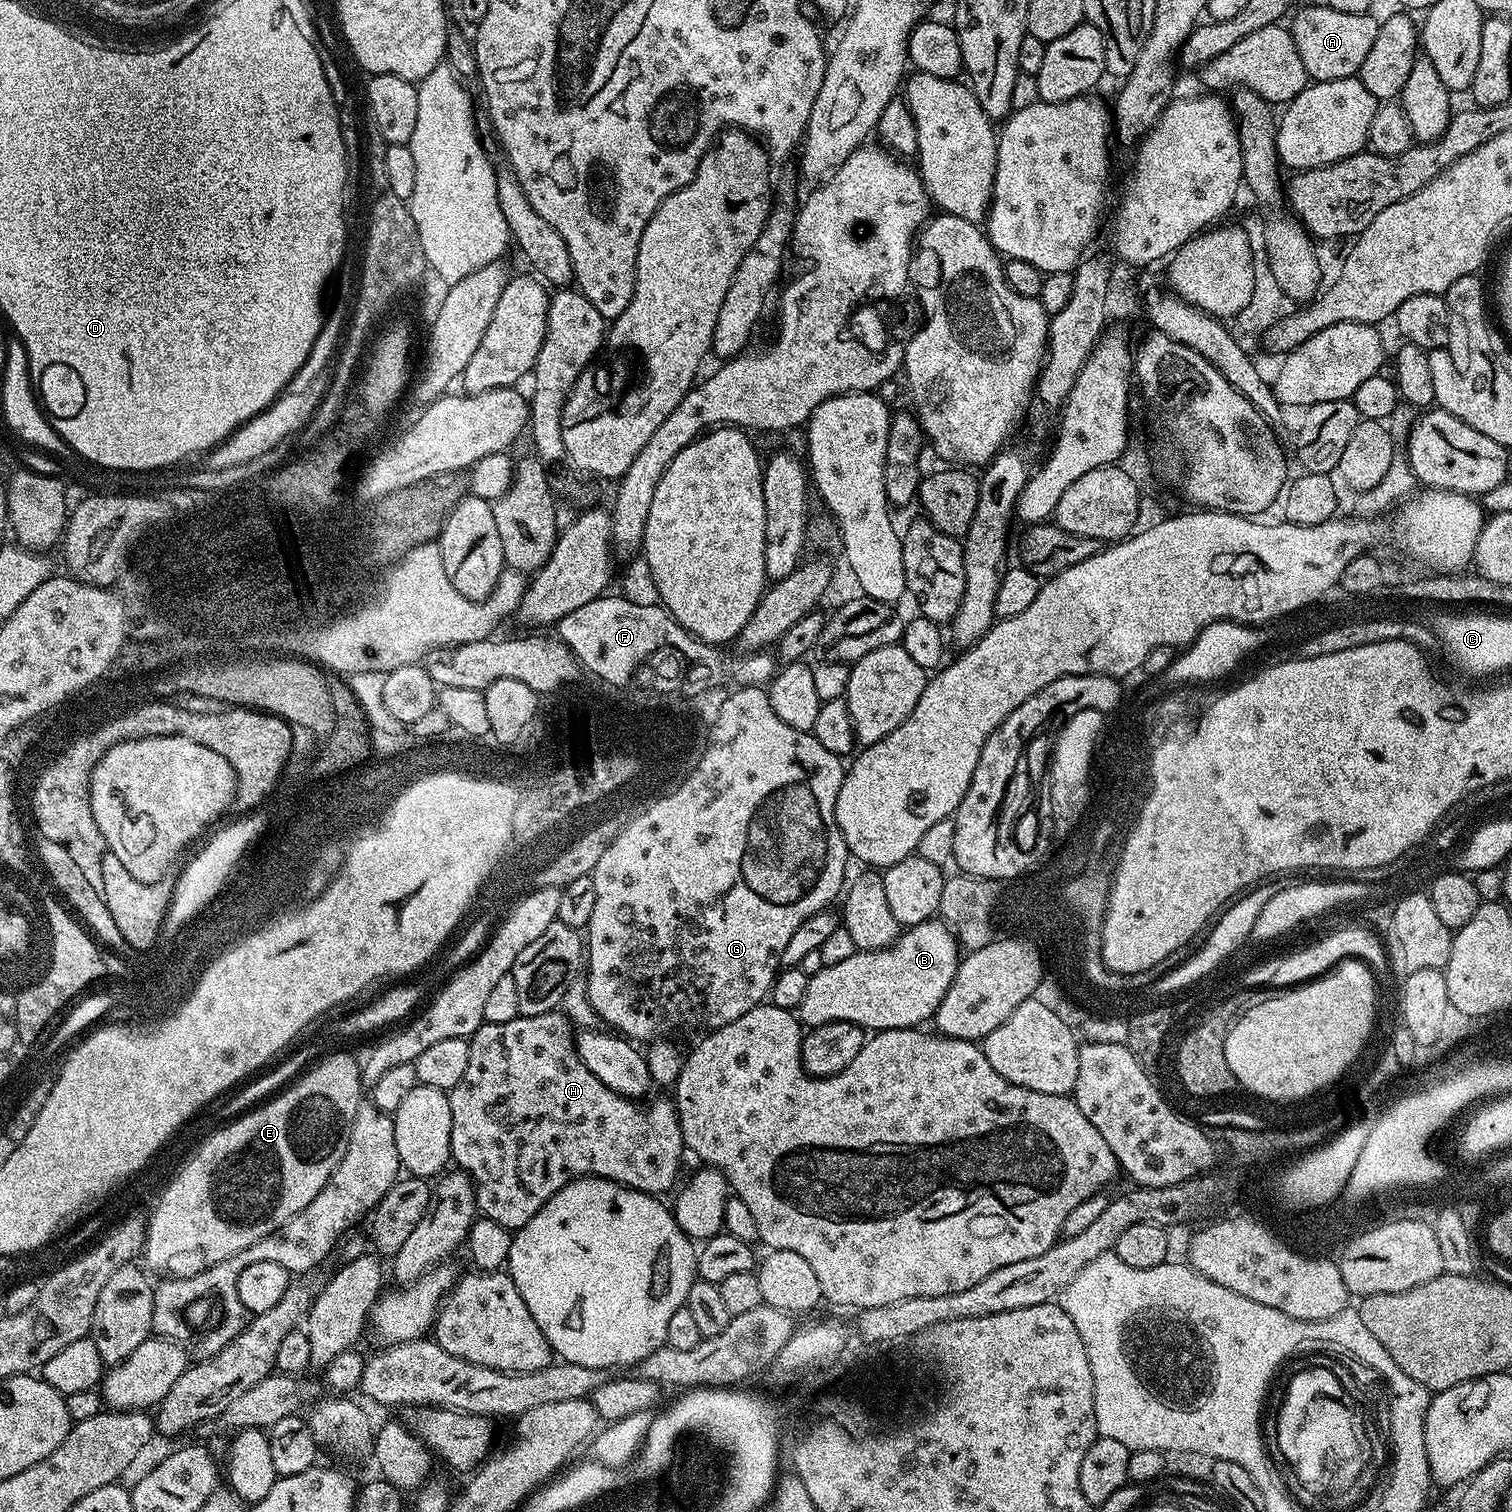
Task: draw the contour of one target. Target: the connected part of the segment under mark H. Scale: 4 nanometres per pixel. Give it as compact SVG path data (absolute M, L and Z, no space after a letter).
M557 1010L538 1014L537 1016L519 1015L515 1020L505 1024L481 1024L479 1030L468 1040L470 1046L470 1063L466 1066L466 1074L458 1086L454 1086L448 1092L450 1102L450 1146L452 1147L451 1159L459 1171L466 1172L472 1177L476 1185L476 1206L479 1215L485 1220L493 1220L495 1224L500 1224L503 1228L515 1230L526 1226L542 1206L546 1206L548 1199L562 1186L566 1186L572 1180L580 1180L584 1176L597 1176L618 1182L627 1188L633 1188L639 1192L648 1192L654 1197L659 1197L660 1192L664 1192L676 1180L676 1175L680 1172L680 1159L686 1156L682 1130L680 1129L680 1119L676 1113L676 1105L671 1099L656 1100L652 1104L652 1109L647 1112L644 1108L639 1108L635 1099L619 1096L610 1086L602 1086L590 1070L578 1058L576 1053L576 1038L574 1035L574 1025L563 1011Z

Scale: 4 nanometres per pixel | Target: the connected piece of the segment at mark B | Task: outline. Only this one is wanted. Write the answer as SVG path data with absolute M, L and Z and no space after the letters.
M933 918L916 924L913 928L904 928L889 948L880 948L876 952L858 950L850 954L850 958L842 958L842 962L825 964L822 970L818 970L818 974L810 976L806 994L802 994L798 1019L801 1025L809 1029L835 1020L881 1032L891 1028L915 1028L923 1025L923 1020L931 1021L935 1017L936 1010L954 978L958 963L956 952L958 953L958 945L955 936L939 919Z

